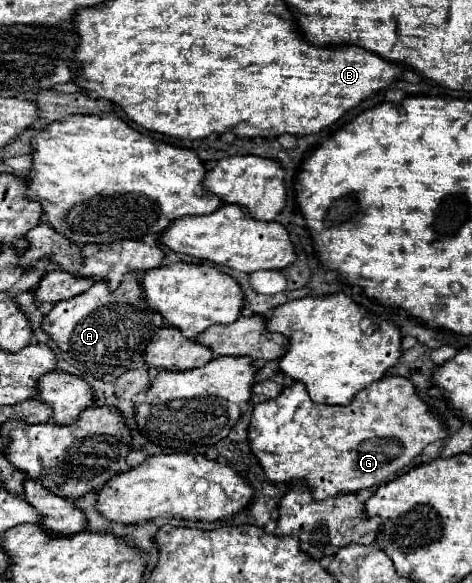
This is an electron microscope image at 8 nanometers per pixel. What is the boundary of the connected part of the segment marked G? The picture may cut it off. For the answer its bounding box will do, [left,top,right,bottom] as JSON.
[248,375,446,499]

